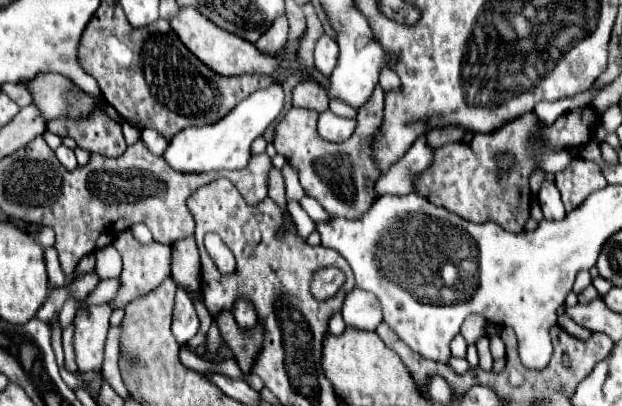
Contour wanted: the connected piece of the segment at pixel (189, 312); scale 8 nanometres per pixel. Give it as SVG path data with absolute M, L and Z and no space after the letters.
M181 287L177 289L175 295L171 331L179 345L185 345L187 341L191 341L191 337L195 337L195 333L199 331L199 317L197 317L195 305L187 295L187 291L181 291Z

